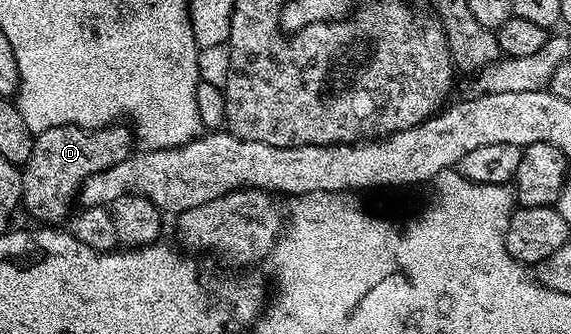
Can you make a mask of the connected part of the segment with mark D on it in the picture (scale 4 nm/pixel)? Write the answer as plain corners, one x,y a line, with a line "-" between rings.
123,123
108,125
105,129
82,129
76,125
62,125
41,131
35,138
33,151
26,165
21,169
22,208
27,208
39,223
66,222
72,212
71,201
73,205
83,181
97,175
99,171
113,167
113,163
130,157
133,152
131,141
133,145
132,130

